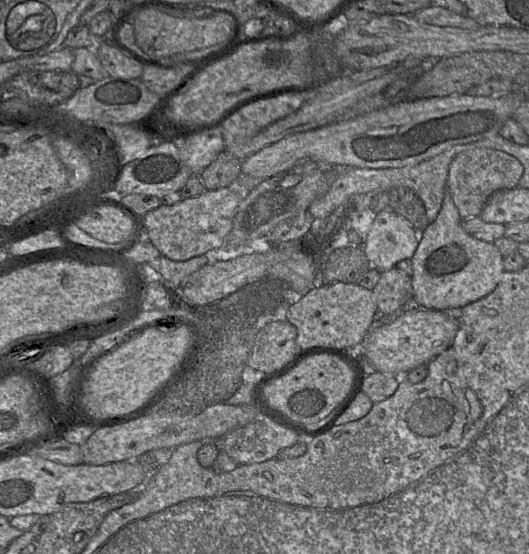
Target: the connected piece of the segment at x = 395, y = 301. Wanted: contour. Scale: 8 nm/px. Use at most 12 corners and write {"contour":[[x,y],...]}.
{"contour":[[394,267],[372,293],[379,310],[394,314],[413,299],[411,277]]}

